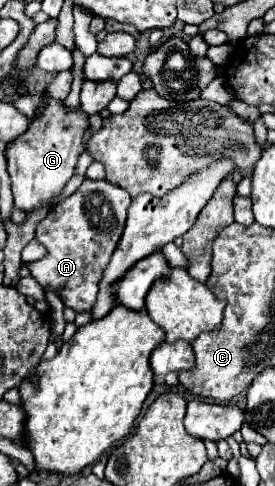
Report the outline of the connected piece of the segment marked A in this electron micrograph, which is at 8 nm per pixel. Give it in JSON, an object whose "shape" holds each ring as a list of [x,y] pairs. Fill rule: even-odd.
{"shape":[[[84,180],[82,186],[52,206],[48,216],[38,224],[36,238],[46,244],[48,254],[38,262],[28,262],[30,274],[40,282],[44,290],[52,290],[60,296],[64,306],[76,312],[88,312],[98,294],[98,282],[102,270],[110,262],[112,252],[124,232],[130,194],[106,180]]]}

